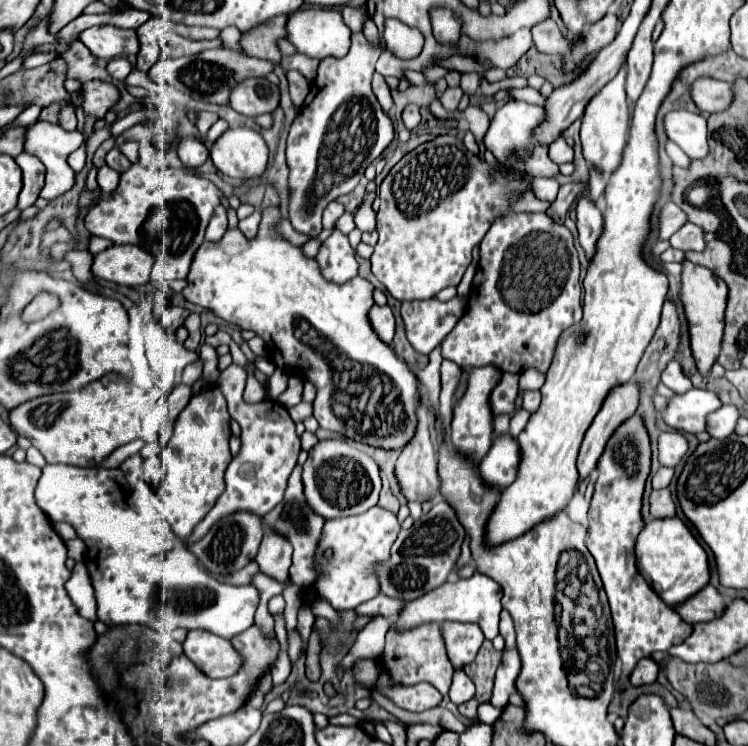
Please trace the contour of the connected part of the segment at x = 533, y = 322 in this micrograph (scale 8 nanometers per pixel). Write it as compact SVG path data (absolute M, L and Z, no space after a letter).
M505 212L503 216L497 216L497 220L491 224L489 232L485 234L485 238L481 240L481 262L477 266L473 284L471 284L471 292L469 292L469 302L467 302L467 310L463 314L463 318L457 322L457 326L449 332L449 336L443 340L441 344L441 354L443 358L453 360L455 364L463 366L485 366L485 364L495 364L501 372L523 372L527 368L537 368L541 372L547 372L547 368L551 366L555 348L557 348L557 340L563 334L563 330L571 328L573 324L577 324L581 318L581 284L579 284L579 258L577 258L577 250L573 246L573 236L571 232L563 226L551 220L549 214L545 212Z

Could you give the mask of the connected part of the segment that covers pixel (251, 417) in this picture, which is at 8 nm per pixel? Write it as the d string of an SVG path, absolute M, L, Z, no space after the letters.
M231 364L227 370L221 372L217 386L221 388L223 396L229 404L229 414L233 420L241 426L241 450L239 456L231 460L227 472L225 472L225 492L219 496L211 512L197 524L193 536L189 536L185 542L195 542L205 536L205 532L221 518L235 510L247 510L259 516L265 516L271 512L279 502L283 502L283 494L287 488L287 480L291 470L297 464L297 456L301 452L301 440L295 434L295 422L291 420L289 412L275 400L263 400L257 404L247 404L243 400L247 372Z

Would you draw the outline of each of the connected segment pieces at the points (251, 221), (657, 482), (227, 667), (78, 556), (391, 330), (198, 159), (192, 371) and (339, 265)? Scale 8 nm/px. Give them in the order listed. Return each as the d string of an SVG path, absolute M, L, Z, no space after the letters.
M253 212L249 218L239 220L239 230L245 234L245 238L251 240L251 238L257 236L259 224L261 224L261 212Z
M659 468L659 472L655 472L655 474L653 474L651 484L653 484L653 488L655 488L655 490L669 488L669 484L671 484L673 476L675 476L675 470L673 470L673 468Z
M191 630L183 642L183 652L191 662L195 662L199 670L211 678L233 676L243 664L243 658L229 640L205 630Z
M73 538L73 540L67 540L67 542L65 542L65 546L67 546L67 550L69 550L69 556L71 556L71 558L75 558L77 562L79 562L79 560L83 560L83 552L85 552L85 544L83 544L83 540Z
M375 304L369 312L369 320L371 320L371 326L375 328L375 332L379 334L379 338L389 344L395 334L395 318L393 318L391 308Z
M183 138L179 142L177 154L179 154L183 166L189 168L189 170L197 170L209 158L207 146L201 140L197 140L197 138Z
M197 358L195 362L191 362L187 368L185 368L185 372L183 372L183 384L195 384L199 378L201 378L201 374L203 374L203 360L201 358Z
M333 230L331 236L321 244L315 260L321 268L323 278L329 282L343 284L357 276L355 250L351 248L347 234L339 230Z

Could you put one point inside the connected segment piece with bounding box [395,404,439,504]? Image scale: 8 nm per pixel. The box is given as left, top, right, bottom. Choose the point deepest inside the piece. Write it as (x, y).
(416, 470)

